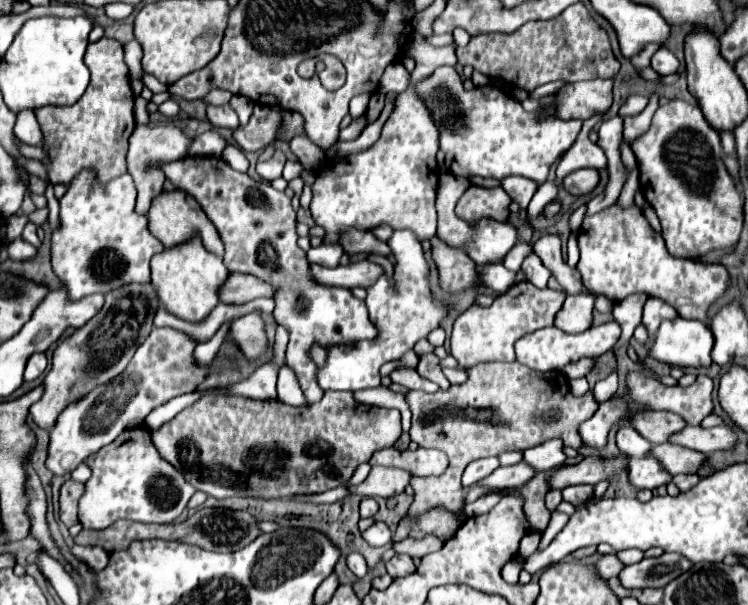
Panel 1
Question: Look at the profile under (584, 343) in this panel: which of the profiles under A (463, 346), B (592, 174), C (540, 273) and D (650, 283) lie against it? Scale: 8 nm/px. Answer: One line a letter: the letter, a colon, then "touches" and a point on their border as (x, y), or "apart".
A: touches (527, 333)
B: apart
C: apart
D: touches (570, 333)

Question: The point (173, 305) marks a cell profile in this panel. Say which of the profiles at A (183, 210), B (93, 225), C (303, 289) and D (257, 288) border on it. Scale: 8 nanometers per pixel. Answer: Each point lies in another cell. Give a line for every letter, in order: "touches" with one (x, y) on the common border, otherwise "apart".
A: touches (200, 242)
B: touches (150, 261)
C: touches (225, 265)
D: touches (222, 287)

